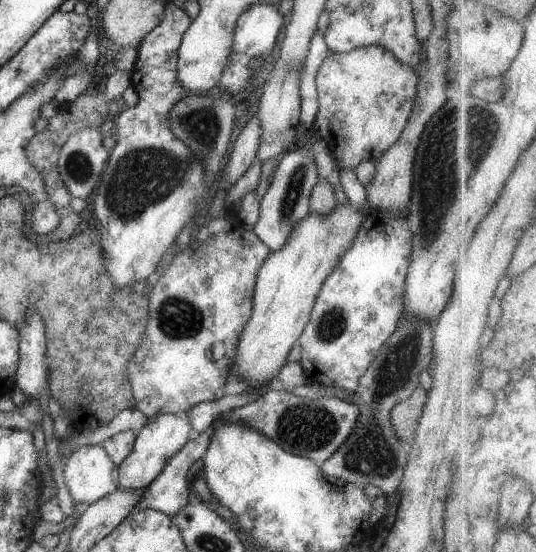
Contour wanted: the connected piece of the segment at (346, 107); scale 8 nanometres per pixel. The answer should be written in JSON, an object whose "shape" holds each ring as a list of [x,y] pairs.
{"shape":[[[368,45],[344,53],[327,56],[315,78],[319,94],[319,110],[312,124],[313,134],[326,142],[338,167],[355,168],[364,160],[376,162],[402,134],[417,100],[418,68],[400,62],[382,45]]]}

